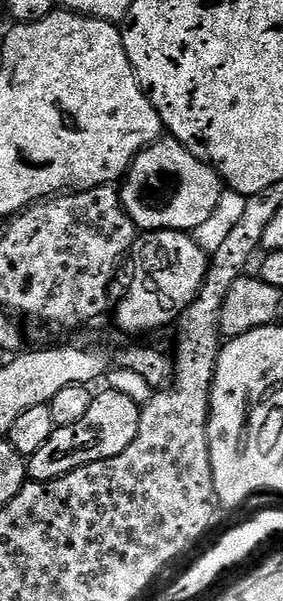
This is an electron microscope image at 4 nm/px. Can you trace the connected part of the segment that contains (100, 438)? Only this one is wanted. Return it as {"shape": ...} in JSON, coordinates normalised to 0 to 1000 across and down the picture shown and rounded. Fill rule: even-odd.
{"shape":[[[371,646],[367,654],[343,652],[318,671],[318,684],[276,697],[276,704],[219,707],[194,714],[163,730],[152,744],[134,744],[120,757],[95,762],[92,787],[117,800],[198,800],[276,777],[431,757],[488,724],[498,676],[459,657]]]}

